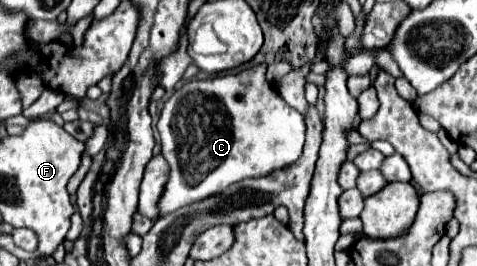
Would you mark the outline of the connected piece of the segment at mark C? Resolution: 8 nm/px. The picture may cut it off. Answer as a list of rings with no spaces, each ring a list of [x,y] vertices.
[[[257,65],[237,75],[215,75],[209,79],[189,81],[181,89],[173,91],[157,123],[163,143],[161,153],[171,167],[165,193],[159,201],[161,215],[177,211],[179,207],[195,201],[203,201],[241,179],[269,175],[271,171],[287,167],[299,159],[305,143],[303,115],[289,107],[283,97],[265,81],[265,69],[267,67]]]

